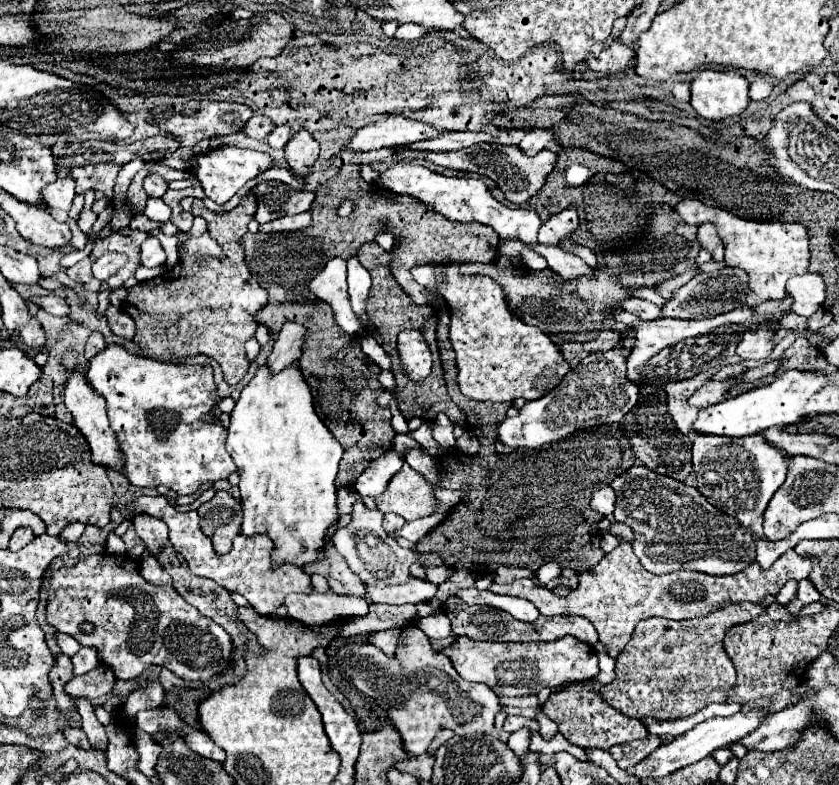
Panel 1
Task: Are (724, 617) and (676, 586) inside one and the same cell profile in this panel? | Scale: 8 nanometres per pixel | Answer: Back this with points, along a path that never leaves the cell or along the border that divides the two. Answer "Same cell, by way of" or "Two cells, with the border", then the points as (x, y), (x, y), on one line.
Two cells, with the border (652, 618), (661, 617), (676, 621), (690, 620), (703, 617), (713, 612), (713, 610), (718, 610), (720, 607), (729, 604), (744, 601), (761, 603)

